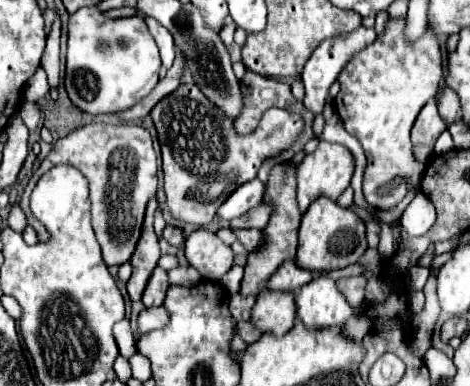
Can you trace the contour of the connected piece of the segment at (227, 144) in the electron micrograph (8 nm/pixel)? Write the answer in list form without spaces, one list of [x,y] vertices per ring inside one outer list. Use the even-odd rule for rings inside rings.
[[[181,84],[165,96],[149,116],[161,144],[169,212],[175,220],[197,228],[207,226],[217,208],[241,184],[257,176],[261,162],[289,148],[303,128],[301,116],[281,108],[269,108],[251,134],[239,136],[233,122],[195,84]]]

